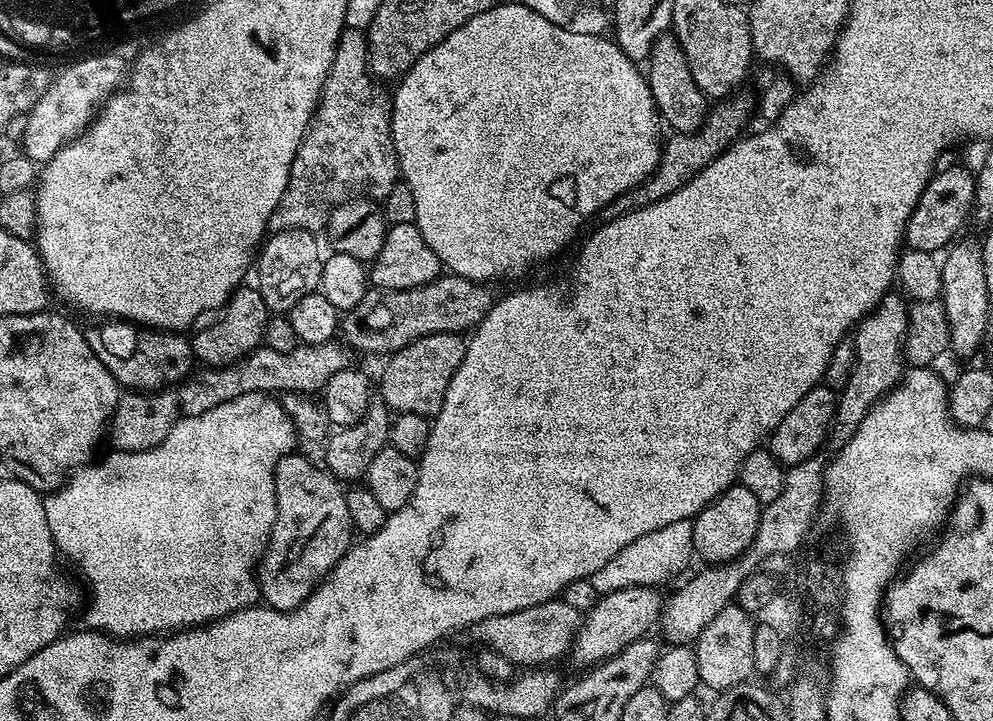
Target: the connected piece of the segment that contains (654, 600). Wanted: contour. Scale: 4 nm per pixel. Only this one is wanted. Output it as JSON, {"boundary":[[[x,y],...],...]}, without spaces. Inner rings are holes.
{"boundary":[[[630,586],[622,590],[605,592],[599,597],[589,612],[583,617],[576,635],[576,643],[570,649],[571,659],[576,659],[583,666],[595,666],[618,654],[635,640],[643,640],[651,628],[660,623],[660,613],[664,611],[665,601],[655,587]]]}

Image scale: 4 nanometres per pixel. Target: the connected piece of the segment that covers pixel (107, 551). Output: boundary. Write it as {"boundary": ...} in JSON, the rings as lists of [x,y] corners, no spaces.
{"boundary":[[[255,392],[242,394],[230,402],[222,402],[222,406],[214,406],[214,410],[206,410],[206,414],[194,414],[190,418],[180,420],[166,434],[166,438],[158,446],[141,452],[109,451],[105,460],[97,459],[79,470],[73,471],[64,483],[51,493],[44,501],[46,522],[56,544],[56,551],[61,557],[69,556],[80,567],[82,575],[88,579],[92,587],[92,601],[84,612],[84,620],[93,632],[102,632],[106,636],[117,638],[139,638],[157,634],[175,634],[190,628],[199,628],[222,620],[233,612],[251,608],[261,599],[257,568],[260,557],[268,548],[268,540],[274,530],[276,521],[276,483],[274,474],[276,464],[293,451],[298,444],[296,427],[290,422],[286,410],[280,405],[275,395]]]}

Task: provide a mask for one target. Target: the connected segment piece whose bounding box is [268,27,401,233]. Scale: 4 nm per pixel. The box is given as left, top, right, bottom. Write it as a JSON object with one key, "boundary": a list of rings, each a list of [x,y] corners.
{"boundary":[[[345,27],[334,54],[334,62],[328,71],[316,113],[308,124],[304,141],[298,146],[298,154],[292,163],[292,177],[268,223],[272,232],[301,228],[319,233],[327,225],[329,216],[337,206],[349,203],[353,198],[367,198],[383,202],[386,194],[401,179],[400,163],[396,161],[396,147],[392,141],[392,110],[389,97],[376,88],[377,81],[370,75],[368,66],[368,42],[365,33],[358,28]]]}

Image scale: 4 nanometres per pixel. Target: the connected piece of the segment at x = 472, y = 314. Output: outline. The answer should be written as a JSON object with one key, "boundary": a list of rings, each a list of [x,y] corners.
{"boundary":[[[441,274],[426,286],[410,290],[369,287],[368,292],[349,312],[343,313],[338,329],[343,343],[360,352],[391,354],[410,346],[418,338],[443,332],[467,333],[492,309],[494,295],[487,283],[461,276]]]}

